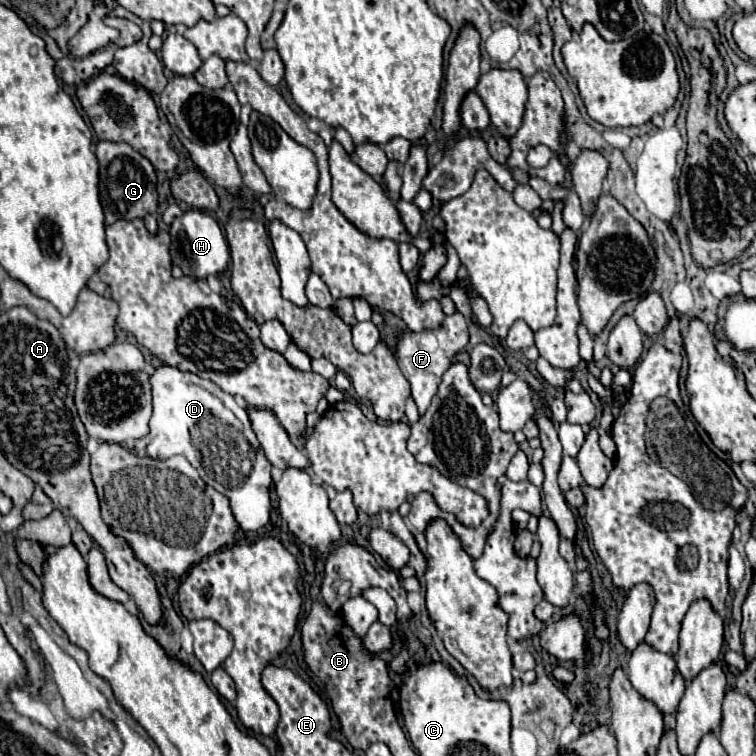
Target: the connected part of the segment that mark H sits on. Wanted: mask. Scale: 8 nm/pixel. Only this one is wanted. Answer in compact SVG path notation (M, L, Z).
M187 210L175 218L169 226L171 234L171 262L183 270L183 276L205 280L207 276L219 276L229 266L229 246L219 224L203 210Z

